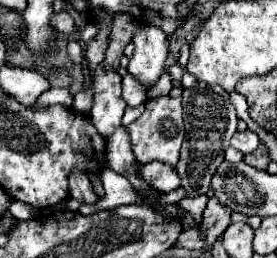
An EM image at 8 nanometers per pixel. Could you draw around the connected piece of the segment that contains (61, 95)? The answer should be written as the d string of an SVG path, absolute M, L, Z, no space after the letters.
M49 88L37 100L37 106L53 106L53 104L61 104L65 108L71 108L73 106L73 94L67 88Z

